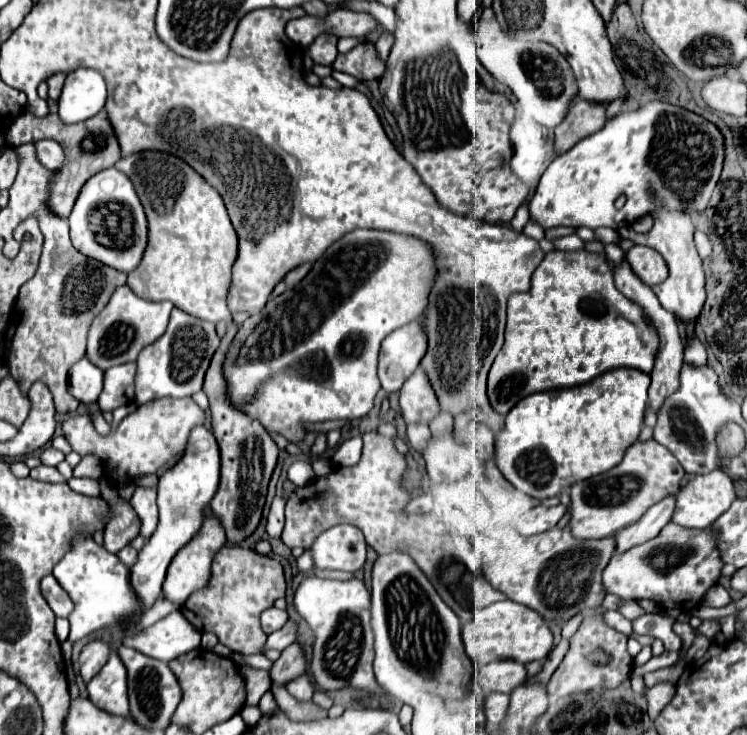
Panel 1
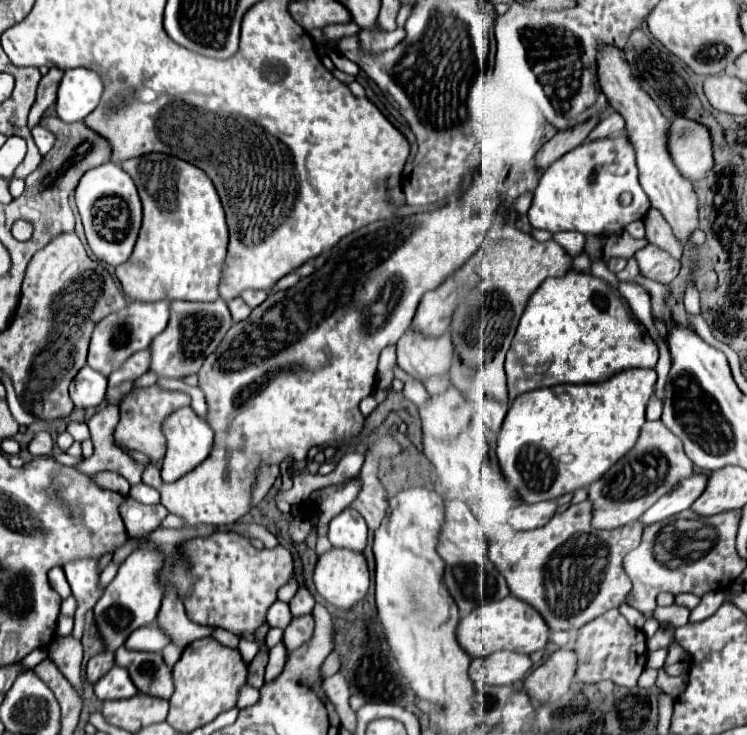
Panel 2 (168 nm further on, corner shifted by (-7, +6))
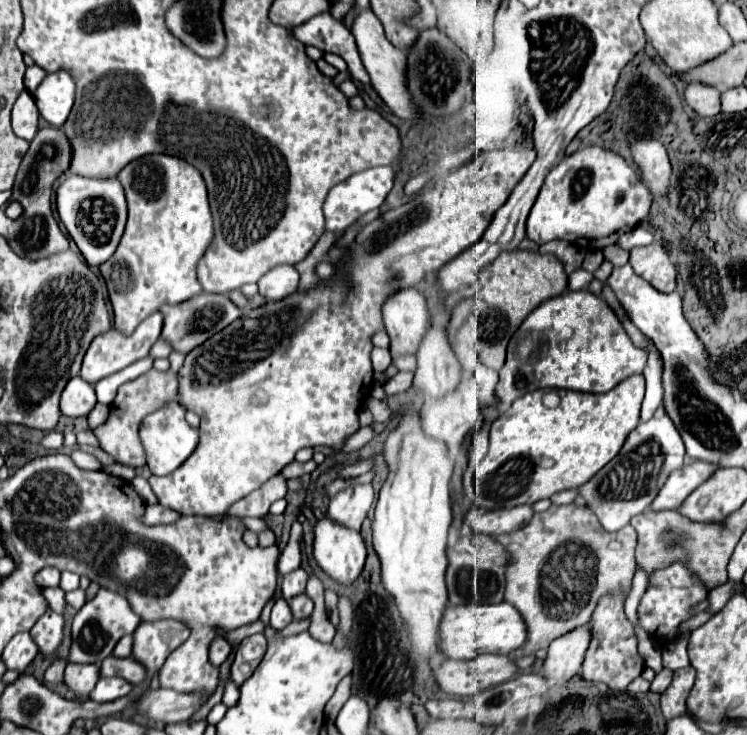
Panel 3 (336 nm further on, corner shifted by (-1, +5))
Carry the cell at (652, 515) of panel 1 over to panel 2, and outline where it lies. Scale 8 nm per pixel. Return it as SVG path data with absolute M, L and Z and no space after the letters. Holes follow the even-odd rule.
M694 473L692 477L686 477L684 481L680 481L680 485L676 485L676 489L672 489L672 493L666 493L664 497L660 497L660 501L656 501L656 505L652 505L640 517L640 521L644 525L652 525L688 509L702 495L702 491L706 489L706 483L708 483L706 473Z

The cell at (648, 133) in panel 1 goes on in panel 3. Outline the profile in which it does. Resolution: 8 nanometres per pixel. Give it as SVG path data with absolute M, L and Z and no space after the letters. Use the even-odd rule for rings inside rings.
M586 146L576 150L574 154L566 156L556 168L552 168L540 188L540 194L530 210L530 218L526 224L526 236L536 244L544 244L548 240L568 240L578 246L586 248L604 248L618 242L618 236L632 230L646 214L650 212L652 196L644 184L638 184L640 178L636 174L628 174L632 170L626 166L626 160L606 148L600 146ZM624 192L624 198L618 202L618 194Z

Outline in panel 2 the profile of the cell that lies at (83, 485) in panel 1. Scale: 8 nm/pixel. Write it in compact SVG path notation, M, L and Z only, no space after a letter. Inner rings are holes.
M104 471L104 473L94 475L94 481L96 481L100 487L106 487L106 489L116 491L116 493L122 493L122 495L128 495L128 491L130 491L130 483L128 483L122 475L118 475L118 473Z

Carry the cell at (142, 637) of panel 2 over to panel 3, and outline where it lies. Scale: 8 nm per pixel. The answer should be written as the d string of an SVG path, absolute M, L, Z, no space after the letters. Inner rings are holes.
M124 636L124 638L116 644L116 648L114 648L114 656L118 656L118 658L130 656L130 654L132 654L132 642L134 642L132 636Z

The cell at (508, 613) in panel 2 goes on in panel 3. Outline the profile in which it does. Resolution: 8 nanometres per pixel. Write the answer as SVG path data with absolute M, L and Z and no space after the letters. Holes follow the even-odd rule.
M508 602L500 604L466 604L466 606L450 606L442 616L442 654L454 660L470 660L482 652L494 654L510 654L524 646L528 638L526 622L520 612Z

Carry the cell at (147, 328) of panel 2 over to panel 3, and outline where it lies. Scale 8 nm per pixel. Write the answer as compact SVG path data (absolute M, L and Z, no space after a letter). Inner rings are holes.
M154 312L154 314L150 314L132 334L122 334L122 332L116 330L114 326L112 326L108 332L98 334L98 336L92 340L92 344L90 344L90 348L88 348L86 356L84 356L80 376L86 378L86 382L96 384L100 378L110 376L110 374L114 374L114 372L120 372L120 370L124 370L126 366L134 364L136 360L146 358L148 352L150 352L150 348L152 348L152 344L154 344L154 342L158 340L158 336L160 336L160 330L162 330L162 314L160 314L160 312Z

